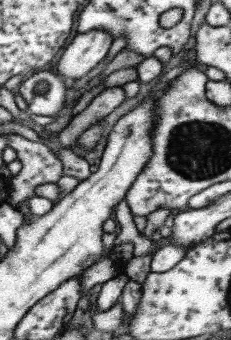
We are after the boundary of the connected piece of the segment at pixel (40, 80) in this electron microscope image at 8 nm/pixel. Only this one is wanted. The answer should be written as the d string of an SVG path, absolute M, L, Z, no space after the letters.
M45 70L34 72L18 85L18 93L27 105L28 113L56 116L63 108L66 83Z

